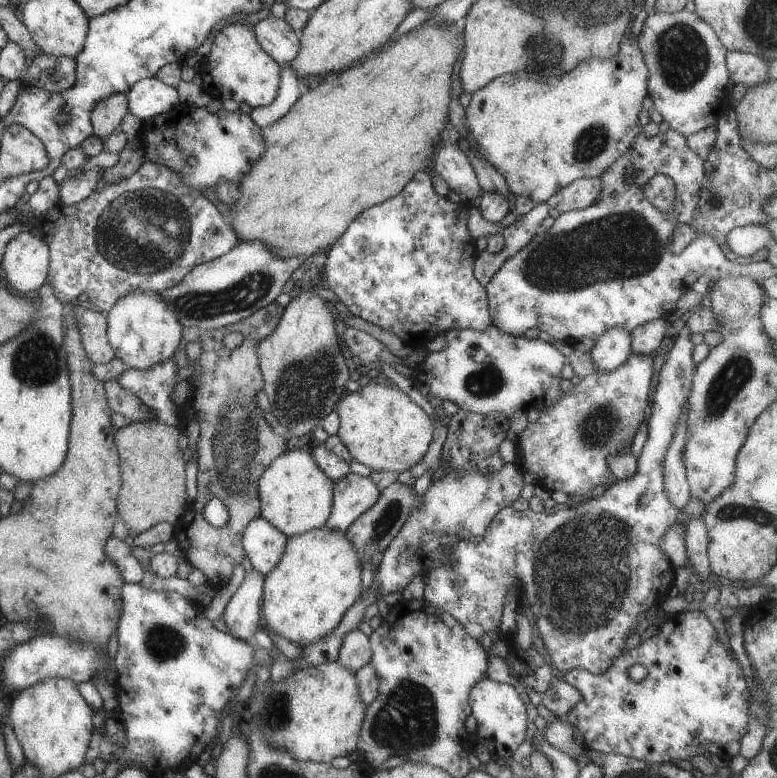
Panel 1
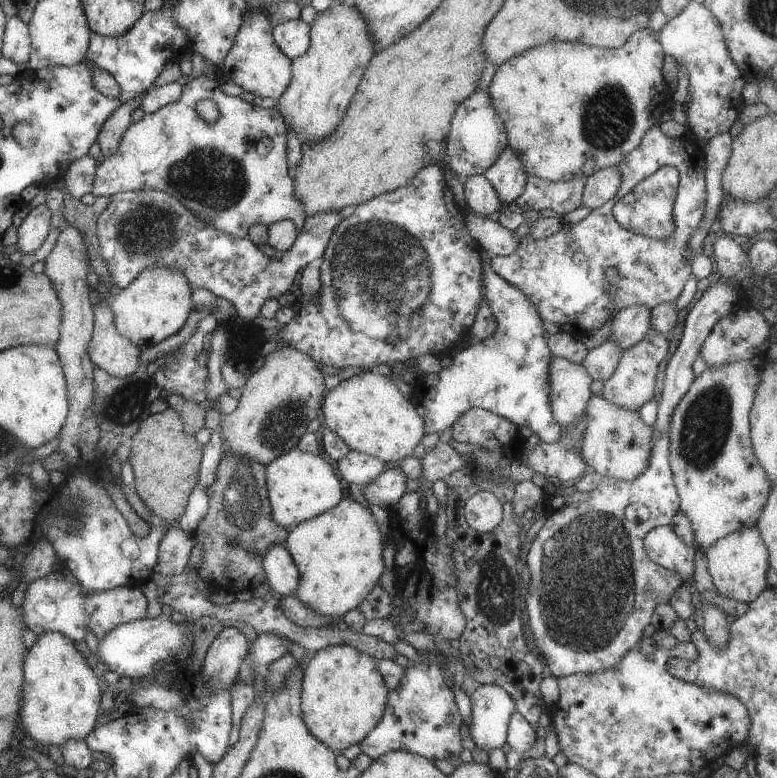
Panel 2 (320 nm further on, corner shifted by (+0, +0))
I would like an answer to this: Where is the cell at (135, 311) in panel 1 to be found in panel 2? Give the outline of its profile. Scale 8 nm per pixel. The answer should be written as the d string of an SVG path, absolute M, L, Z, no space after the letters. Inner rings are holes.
M167 267L143 269L124 288L113 292L113 298L107 300L113 315L114 326L119 334L144 349L171 336L183 326L192 302L192 288L179 271Z

